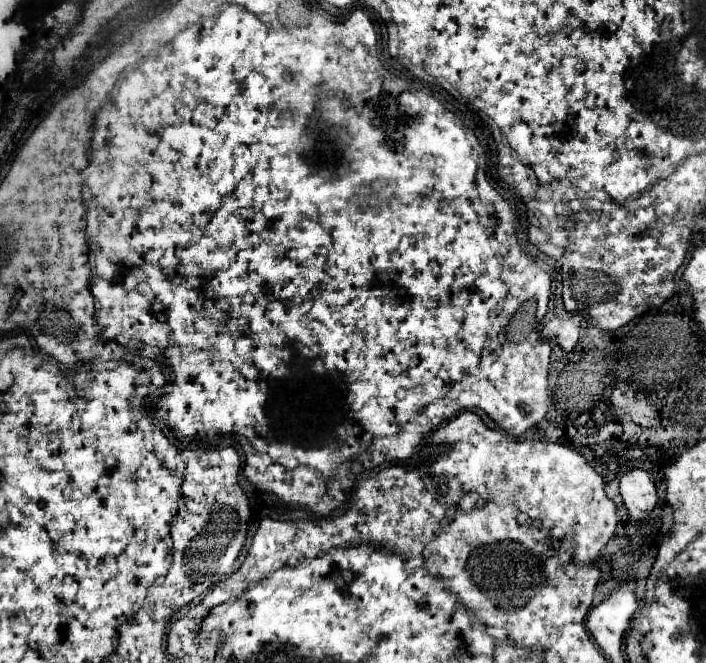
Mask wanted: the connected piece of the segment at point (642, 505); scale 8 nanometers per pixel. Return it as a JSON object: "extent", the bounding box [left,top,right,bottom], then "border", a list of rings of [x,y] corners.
{"extent":[619,468,657,524],"border":[[[643,468],[627,470],[619,480],[619,492],[629,512],[629,522],[633,524],[651,514],[651,510],[657,504],[655,484]]]}

